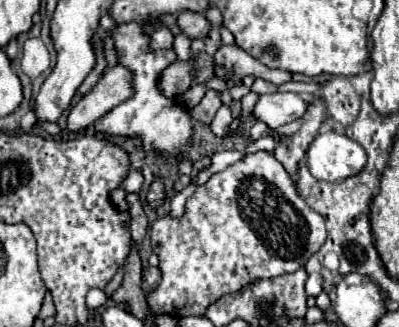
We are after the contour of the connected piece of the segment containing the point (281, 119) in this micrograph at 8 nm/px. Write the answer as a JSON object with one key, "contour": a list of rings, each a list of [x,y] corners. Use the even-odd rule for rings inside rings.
{"contour":[[[293,92],[263,94],[259,96],[259,102],[255,106],[255,118],[265,122],[273,130],[301,118],[305,112],[307,112],[307,102]]]}

